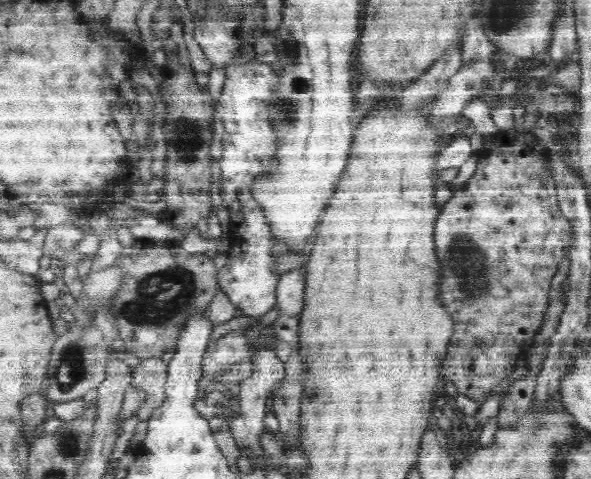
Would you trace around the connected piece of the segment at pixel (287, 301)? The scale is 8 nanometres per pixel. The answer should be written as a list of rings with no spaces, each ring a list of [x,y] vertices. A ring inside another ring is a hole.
[[[293,269],[282,275],[276,284],[275,298],[278,316],[299,316],[305,304],[305,276],[302,270]]]

